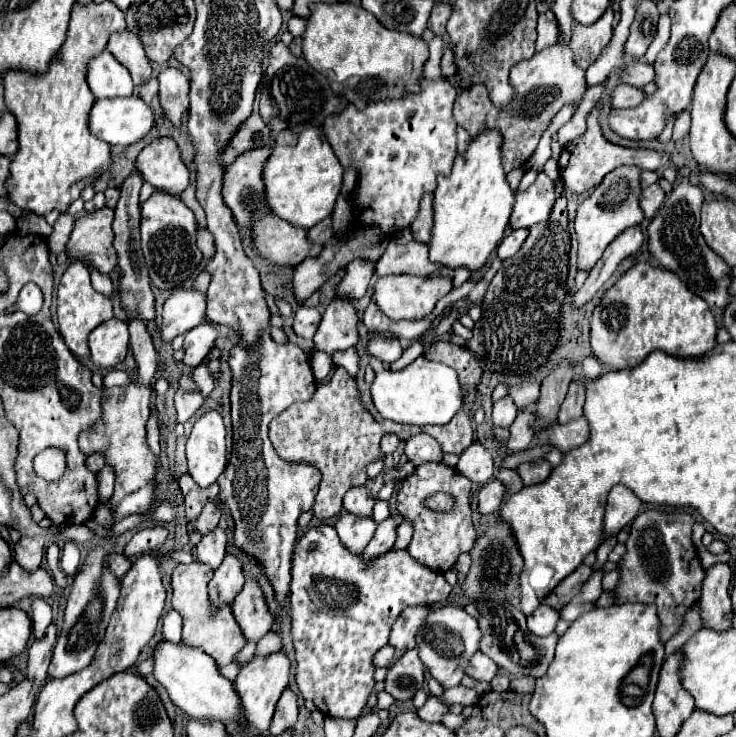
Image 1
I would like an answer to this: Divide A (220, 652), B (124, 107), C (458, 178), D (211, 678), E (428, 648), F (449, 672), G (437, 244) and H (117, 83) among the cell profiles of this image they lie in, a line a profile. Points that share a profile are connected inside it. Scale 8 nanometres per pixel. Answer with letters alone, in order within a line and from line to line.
A
B
C G
D
E F
H

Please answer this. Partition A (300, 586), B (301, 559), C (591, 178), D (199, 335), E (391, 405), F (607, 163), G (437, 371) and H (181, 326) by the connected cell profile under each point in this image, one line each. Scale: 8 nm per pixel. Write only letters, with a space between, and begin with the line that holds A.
A B
C F
D
E G
H

